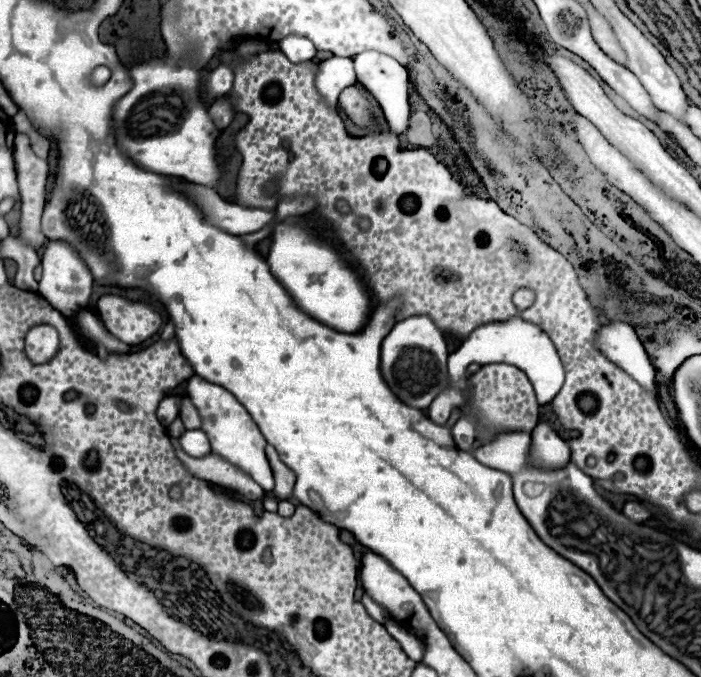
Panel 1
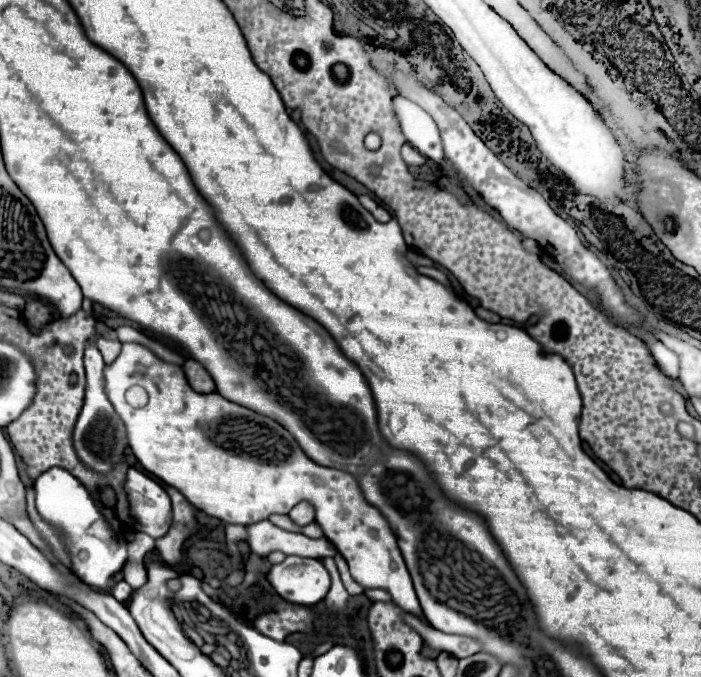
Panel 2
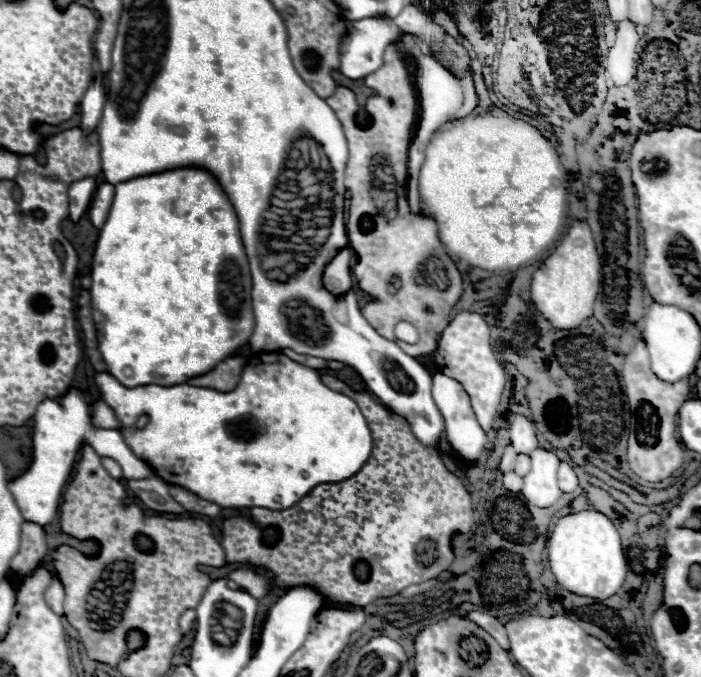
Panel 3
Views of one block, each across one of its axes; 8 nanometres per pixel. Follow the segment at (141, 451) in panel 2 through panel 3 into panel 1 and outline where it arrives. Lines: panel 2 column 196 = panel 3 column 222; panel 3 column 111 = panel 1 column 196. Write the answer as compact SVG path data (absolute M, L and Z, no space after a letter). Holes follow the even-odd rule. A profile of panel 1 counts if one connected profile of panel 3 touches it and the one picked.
M192 376L188 380L188 396L194 400L194 406L198 408L202 416L202 430L206 432L212 450L218 452L222 458L230 460L234 466L242 468L244 472L250 472L250 476L266 492L270 492L274 488L274 478L272 478L272 470L270 470L270 464L264 452L266 438L262 436L252 416L246 412L246 408L236 400L236 396L226 392L226 388L218 384L202 380L200 376Z

